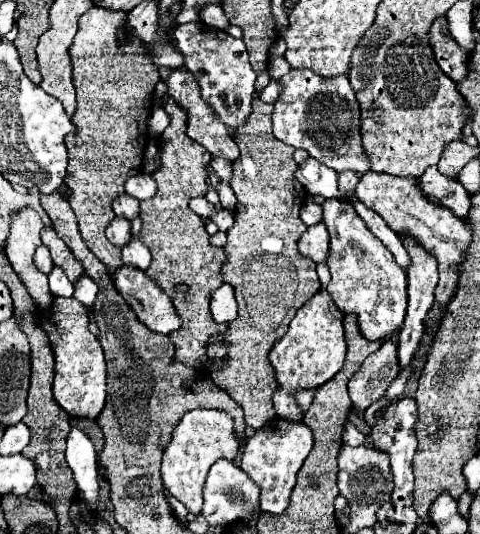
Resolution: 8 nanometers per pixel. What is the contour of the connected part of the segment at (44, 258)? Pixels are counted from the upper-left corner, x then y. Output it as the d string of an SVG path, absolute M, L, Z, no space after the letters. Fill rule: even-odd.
M40 245L40 247L36 249L36 253L34 253L34 265L36 265L36 269L42 271L42 273L50 273L50 271L52 271L54 263L52 263L52 259L50 259L50 253L48 253L48 247L46 247L46 245Z

